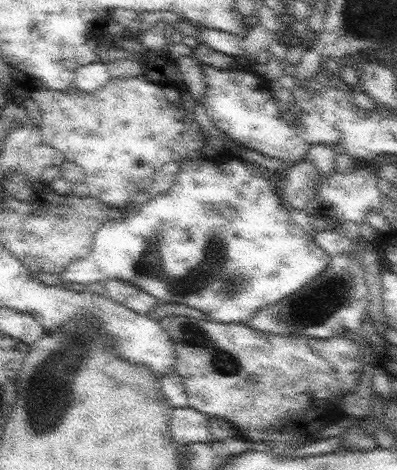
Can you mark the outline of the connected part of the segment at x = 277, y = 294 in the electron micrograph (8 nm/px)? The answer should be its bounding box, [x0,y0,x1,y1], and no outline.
[58,156,332,324]

